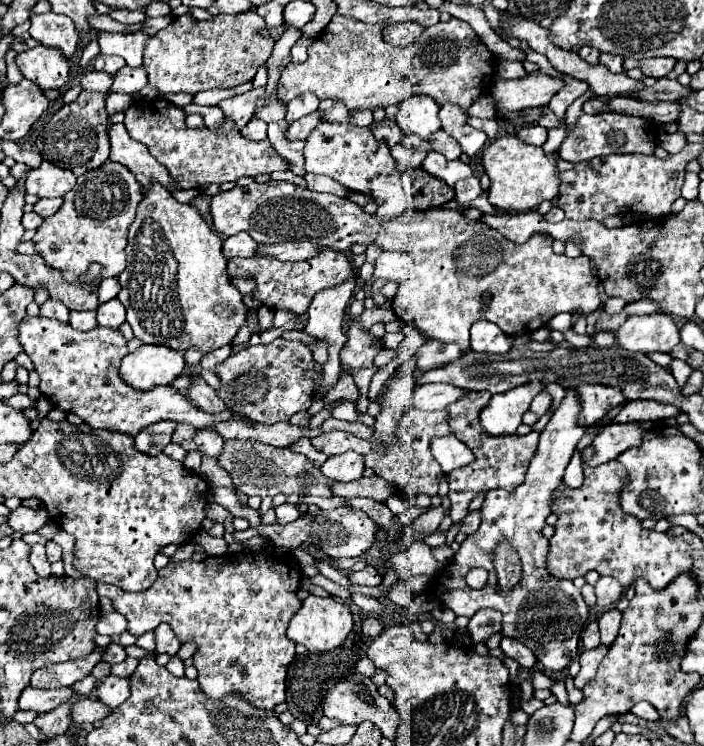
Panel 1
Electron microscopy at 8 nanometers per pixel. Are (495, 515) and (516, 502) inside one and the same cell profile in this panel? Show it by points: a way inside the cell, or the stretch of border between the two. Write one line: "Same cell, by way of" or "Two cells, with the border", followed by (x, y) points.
Same cell, by way of (504, 503)

